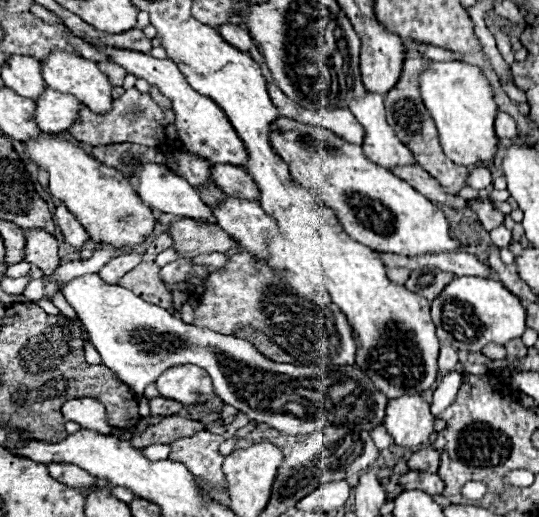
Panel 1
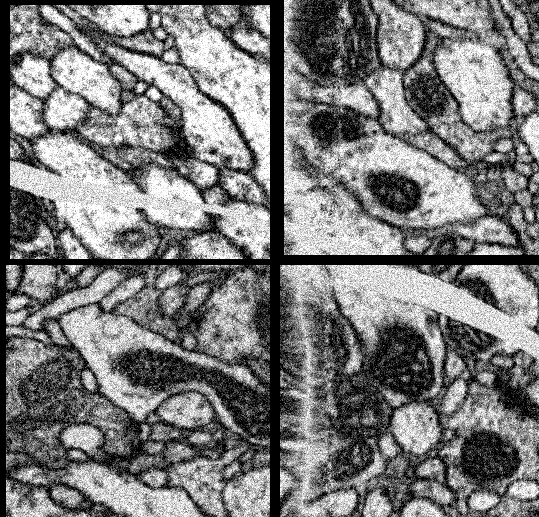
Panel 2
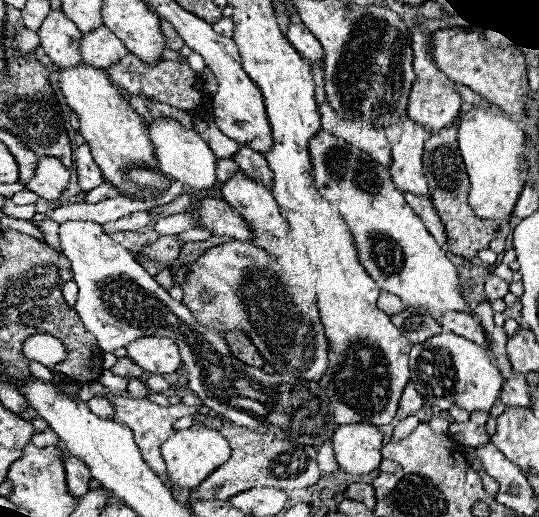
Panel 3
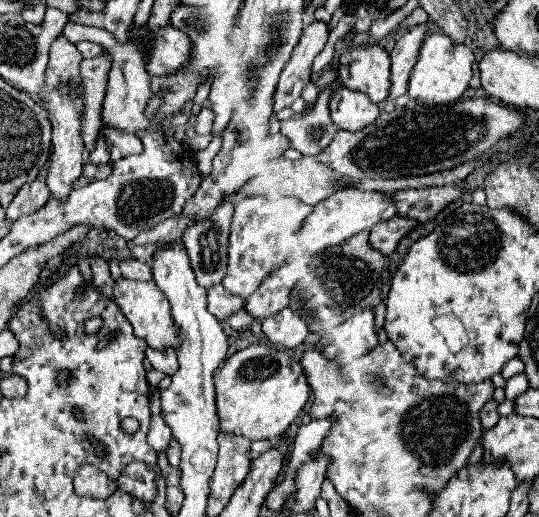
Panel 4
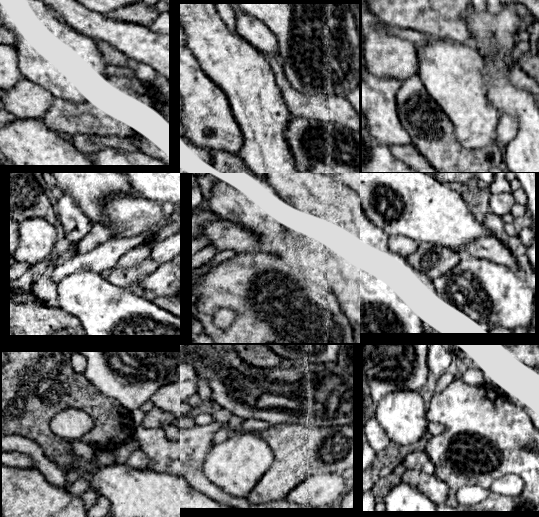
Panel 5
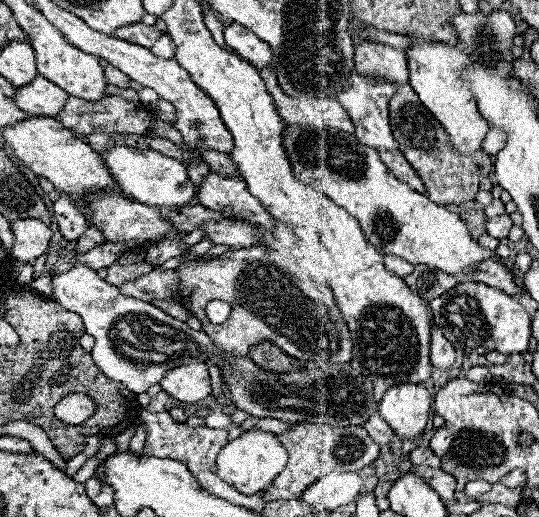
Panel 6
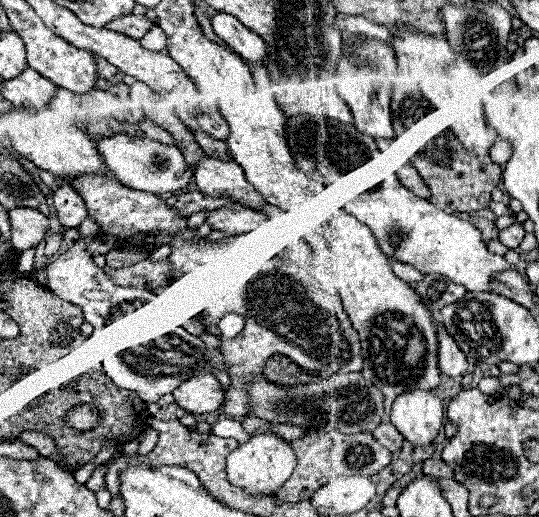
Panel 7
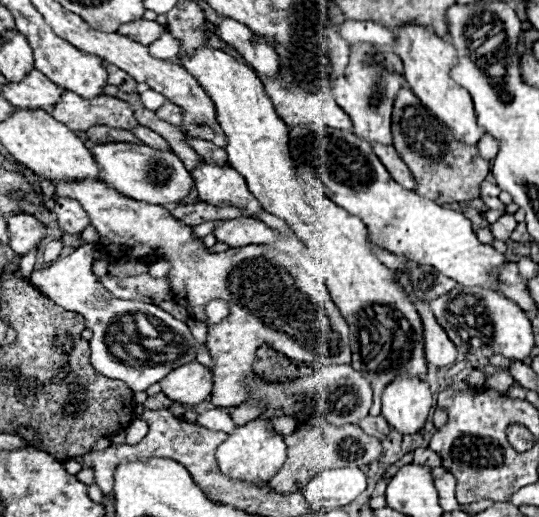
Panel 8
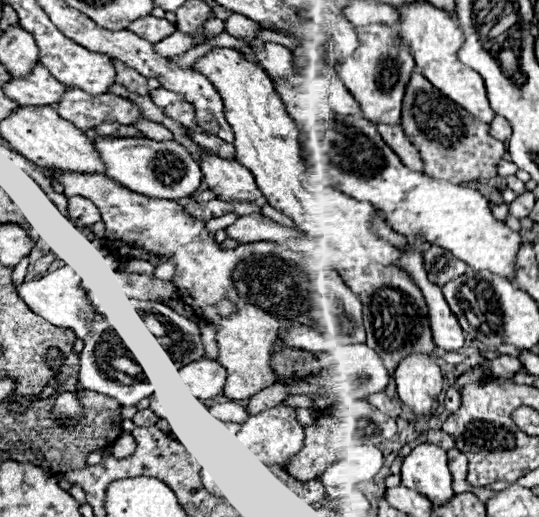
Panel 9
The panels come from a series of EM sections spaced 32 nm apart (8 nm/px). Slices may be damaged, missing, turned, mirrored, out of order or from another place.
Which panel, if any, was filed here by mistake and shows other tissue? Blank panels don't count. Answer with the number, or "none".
4

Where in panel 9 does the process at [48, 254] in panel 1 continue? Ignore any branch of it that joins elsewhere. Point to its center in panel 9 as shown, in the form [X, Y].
[12, 243]

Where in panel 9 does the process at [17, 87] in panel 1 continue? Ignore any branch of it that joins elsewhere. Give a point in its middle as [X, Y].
[18, 51]

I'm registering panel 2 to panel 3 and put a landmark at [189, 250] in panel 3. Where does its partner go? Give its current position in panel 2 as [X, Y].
[192, 295]

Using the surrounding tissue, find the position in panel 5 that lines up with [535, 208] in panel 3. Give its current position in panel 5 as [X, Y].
[519, 127]

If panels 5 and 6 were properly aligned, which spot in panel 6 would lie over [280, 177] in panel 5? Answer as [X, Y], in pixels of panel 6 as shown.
[262, 186]

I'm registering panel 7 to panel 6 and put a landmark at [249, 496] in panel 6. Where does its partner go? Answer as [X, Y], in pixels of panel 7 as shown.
[258, 502]

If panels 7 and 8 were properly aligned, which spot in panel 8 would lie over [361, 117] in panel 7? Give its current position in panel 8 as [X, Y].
[361, 125]

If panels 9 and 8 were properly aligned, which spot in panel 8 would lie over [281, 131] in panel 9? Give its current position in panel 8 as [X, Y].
[272, 133]

